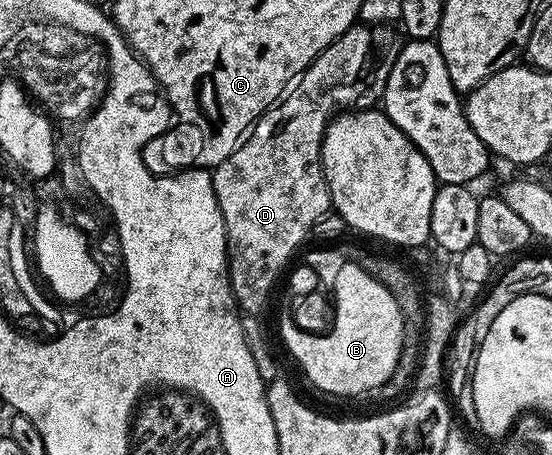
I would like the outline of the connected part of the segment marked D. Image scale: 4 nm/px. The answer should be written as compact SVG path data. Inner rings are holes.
M357 23L337 41L331 41L308 64L287 96L267 109L235 151L211 170L214 195L226 227L228 278L232 280L236 304L245 314L260 315L256 313L267 307L268 296L276 285L276 276L284 268L289 268L288 260L292 252L304 240L309 240L314 223L328 216L332 209L332 196L328 194L328 184L320 162L324 132L337 113L352 111L357 107L372 107L383 98L386 79L402 48L402 41L396 38L394 30L392 27L371 29L363 23Z

